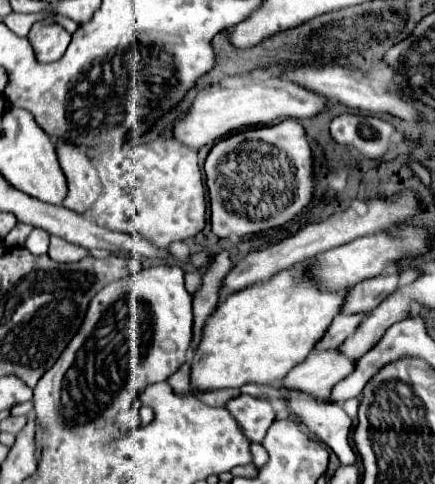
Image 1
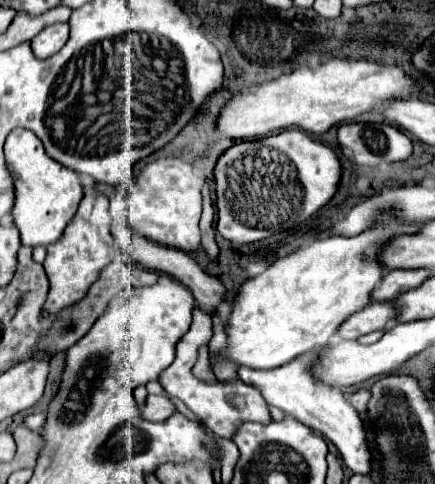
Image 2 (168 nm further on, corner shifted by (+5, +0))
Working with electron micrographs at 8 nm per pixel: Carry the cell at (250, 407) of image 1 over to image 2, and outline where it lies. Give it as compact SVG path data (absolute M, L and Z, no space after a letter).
M194 310L194 322L190 330L184 334L184 338L176 344L176 360L160 374L160 384L168 396L182 400L212 432L230 438L242 422L262 422L262 424L270 422L270 412L260 390L254 390L254 386L244 384L242 380L204 382L192 374L192 366L196 364L198 358L198 348L202 344L208 344L212 334L214 332L210 316L202 314L202 310Z

